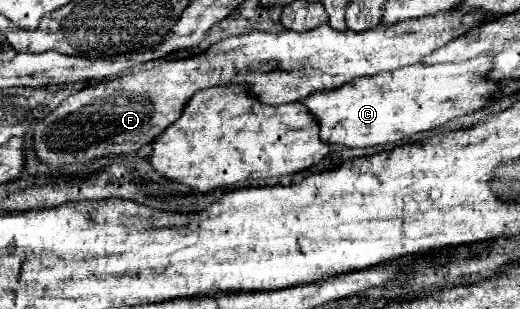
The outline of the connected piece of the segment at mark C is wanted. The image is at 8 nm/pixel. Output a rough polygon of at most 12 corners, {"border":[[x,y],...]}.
{"border":[[490,53],[312,93],[322,143],[400,143],[488,105]]}

